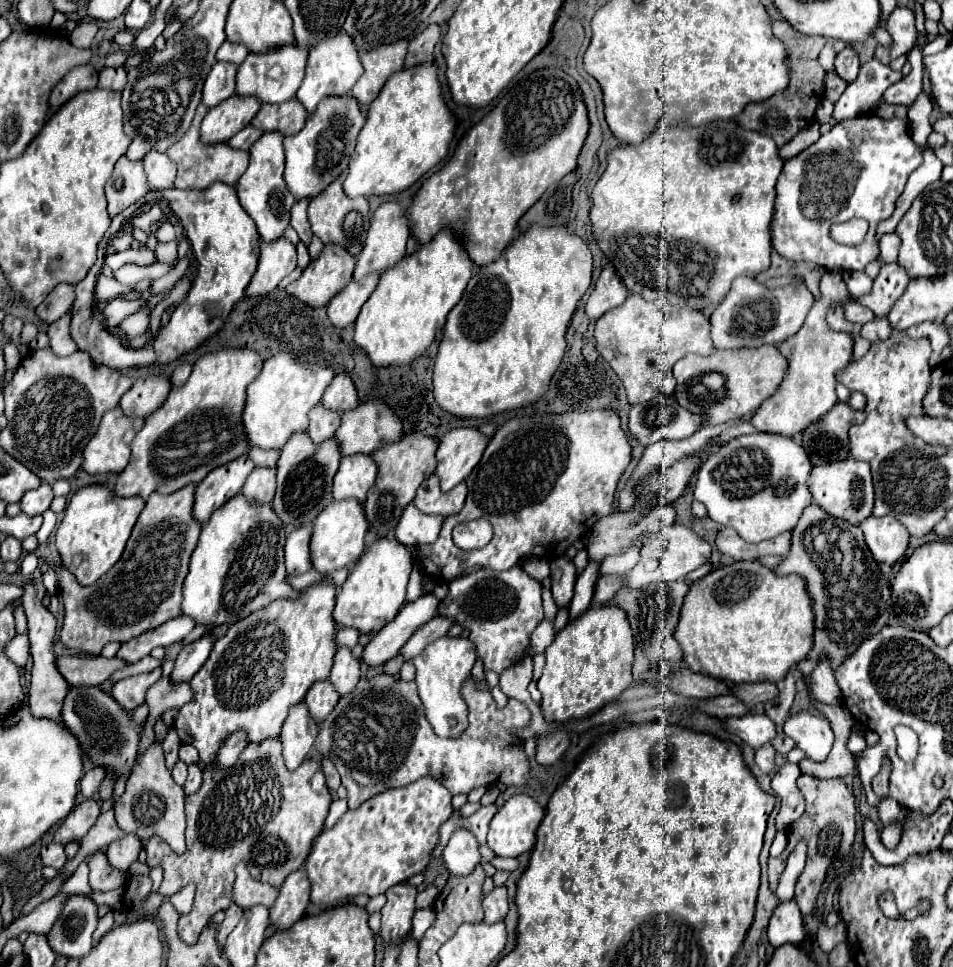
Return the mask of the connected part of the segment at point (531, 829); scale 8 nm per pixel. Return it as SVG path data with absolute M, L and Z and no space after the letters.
M529 794L511 796L491 820L487 836L489 848L497 856L519 856L529 852L535 846L535 832L543 816L543 806L539 806Z

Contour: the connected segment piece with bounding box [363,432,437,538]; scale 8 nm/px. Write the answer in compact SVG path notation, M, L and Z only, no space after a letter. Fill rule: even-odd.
M413 432L409 436L403 436L399 442L387 444L387 446L379 448L375 454L371 454L379 472L377 472L375 486L369 490L363 508L365 508L365 516L369 520L369 528L379 538L393 536L395 526L403 514L403 508L413 502L419 484L435 472L435 466L437 466L435 452L437 452L437 442L431 436L425 436L423 432Z

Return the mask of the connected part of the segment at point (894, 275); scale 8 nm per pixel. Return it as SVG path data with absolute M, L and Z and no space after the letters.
M885 264L879 276L873 280L871 292L857 298L857 302L875 312L877 318L887 318L891 304L905 292L907 284L909 284L907 272L903 272L899 264Z

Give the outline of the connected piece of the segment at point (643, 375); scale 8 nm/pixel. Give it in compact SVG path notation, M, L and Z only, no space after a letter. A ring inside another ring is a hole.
M629 294L623 306L605 312L595 322L597 352L621 378L629 404L649 402L657 394L673 394L675 378L671 368L689 352L709 356L713 342L709 336L709 318L701 310L687 306L673 306L663 300L647 302L639 294Z

